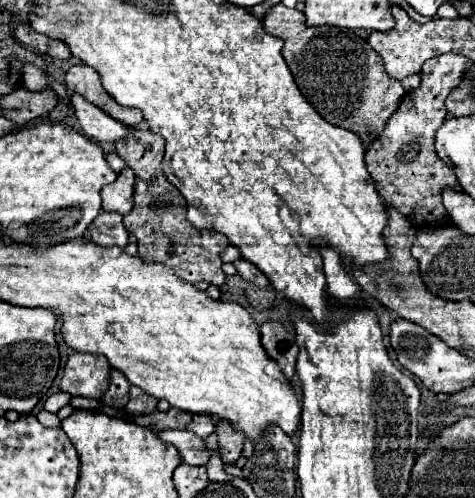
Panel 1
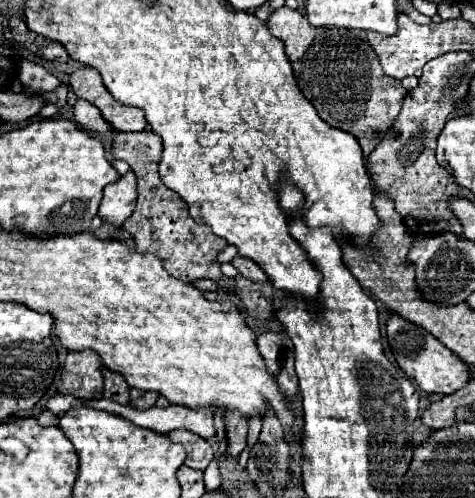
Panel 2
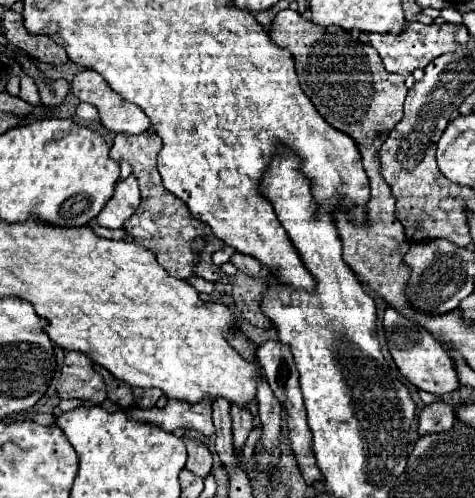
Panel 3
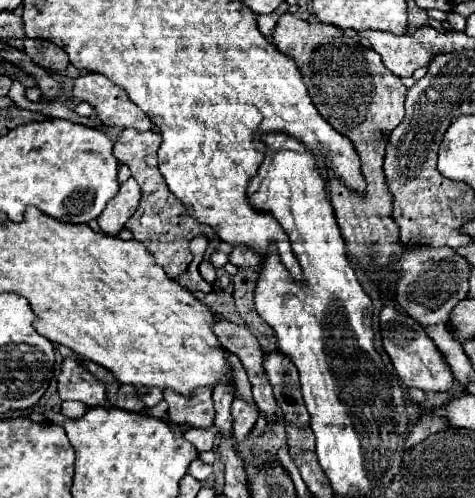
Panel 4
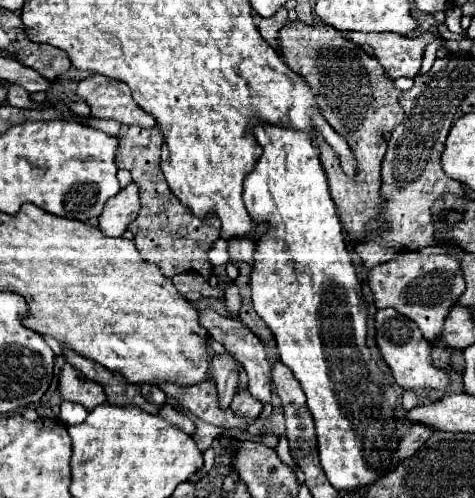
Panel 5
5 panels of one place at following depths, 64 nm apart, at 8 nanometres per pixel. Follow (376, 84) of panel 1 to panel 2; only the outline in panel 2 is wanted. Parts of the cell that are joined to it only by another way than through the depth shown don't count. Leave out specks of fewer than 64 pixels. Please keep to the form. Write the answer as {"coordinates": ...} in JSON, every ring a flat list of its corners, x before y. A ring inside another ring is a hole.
{"coordinates":[[286,6,272,12,266,26,272,36,284,42,284,52,294,68,294,78,318,116,330,126,354,134,364,156,368,156,380,144,382,134,392,126,402,108,406,90,400,80,386,76,372,46,346,28,310,26,302,12]]}

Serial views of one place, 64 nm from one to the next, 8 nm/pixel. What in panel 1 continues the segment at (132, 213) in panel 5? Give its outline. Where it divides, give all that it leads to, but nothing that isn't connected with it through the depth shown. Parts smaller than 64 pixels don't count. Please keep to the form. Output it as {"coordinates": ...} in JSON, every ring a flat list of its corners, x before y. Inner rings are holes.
{"coordinates":[[124,168,112,184,106,184,102,188,102,208,106,212,128,214,134,206,134,200,132,200,134,182,136,182,134,172,130,168]]}

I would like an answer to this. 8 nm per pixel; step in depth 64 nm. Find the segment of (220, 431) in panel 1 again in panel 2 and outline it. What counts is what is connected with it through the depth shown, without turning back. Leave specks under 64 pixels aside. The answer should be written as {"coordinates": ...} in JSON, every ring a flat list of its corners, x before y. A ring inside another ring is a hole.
{"coordinates":[[228,412,224,416,224,424,226,424,226,442,228,442,226,456,228,458,238,458,240,452,246,448,248,422,246,422,246,418,242,414]]}

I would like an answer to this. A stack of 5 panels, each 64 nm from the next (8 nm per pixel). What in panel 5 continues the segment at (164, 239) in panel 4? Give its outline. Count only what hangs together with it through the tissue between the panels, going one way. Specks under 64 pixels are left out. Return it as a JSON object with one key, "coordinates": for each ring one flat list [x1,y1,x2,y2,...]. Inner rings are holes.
{"coordinates":[[130,126,118,142,116,148,116,164,118,168,126,168,132,174,132,180,140,188,140,212,136,220,128,226,128,230,134,234,134,244,140,248,144,260,158,264,164,270,164,276,172,278,180,272,194,270,206,280,214,274,212,264,208,264,208,250,212,242,220,238,220,224,210,220,198,220,186,206,180,204,180,200,170,192,164,174,160,170,160,146,164,138,162,132,154,128,140,128],[202,234,202,240,200,240],[204,236,208,236,204,240],[202,242,202,244,200,244]]}

